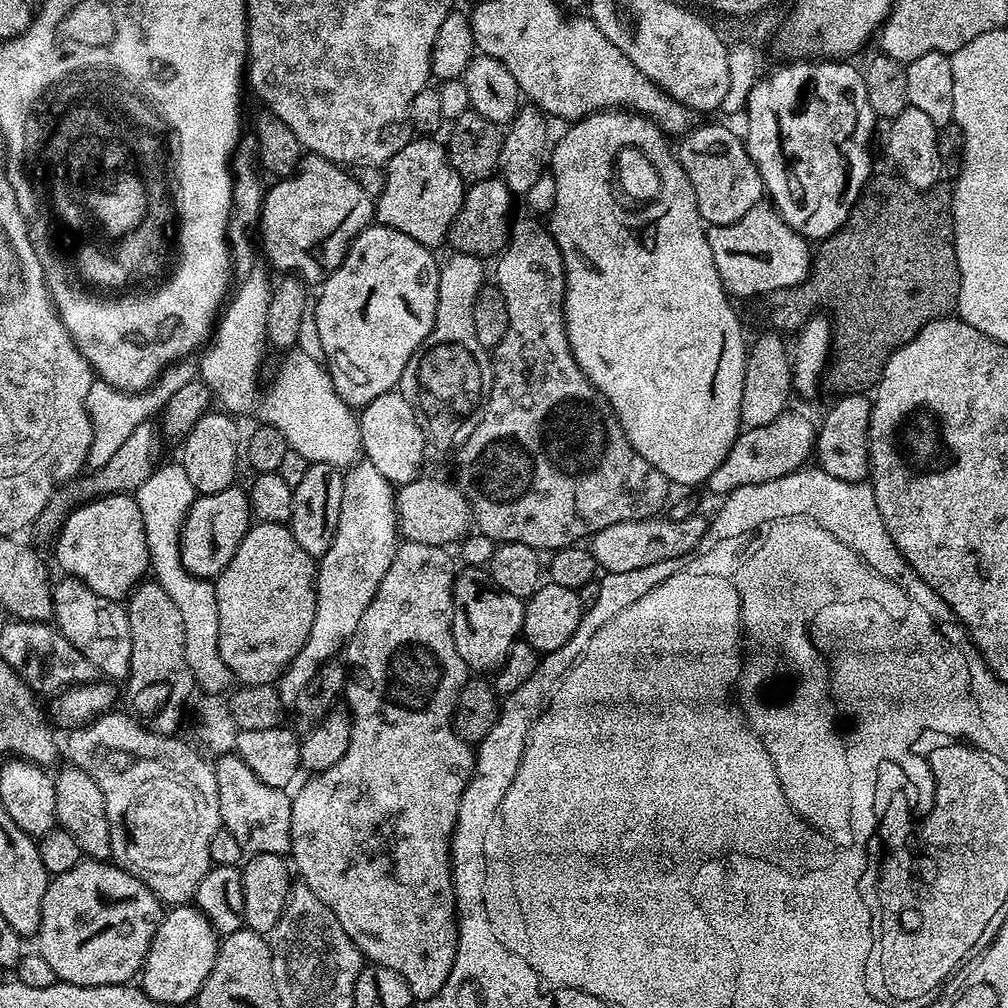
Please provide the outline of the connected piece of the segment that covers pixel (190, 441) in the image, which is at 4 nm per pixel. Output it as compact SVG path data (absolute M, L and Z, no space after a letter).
M209 410L183 437L184 449L178 457L179 463L186 470L186 478L194 490L201 496L218 494L218 490L226 490L237 483L236 463L242 460L242 432L236 429L231 415L223 410Z

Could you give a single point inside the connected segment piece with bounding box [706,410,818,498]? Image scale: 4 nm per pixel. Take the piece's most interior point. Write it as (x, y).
(760, 454)

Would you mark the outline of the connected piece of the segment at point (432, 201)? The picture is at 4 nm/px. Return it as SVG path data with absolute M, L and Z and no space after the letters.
M436 138L409 139L388 160L383 172L384 185L380 197L374 200L375 223L381 228L398 230L429 250L436 250L440 243L443 245L458 210L462 210L466 191L466 182L449 162L445 145L441 141L439 144Z

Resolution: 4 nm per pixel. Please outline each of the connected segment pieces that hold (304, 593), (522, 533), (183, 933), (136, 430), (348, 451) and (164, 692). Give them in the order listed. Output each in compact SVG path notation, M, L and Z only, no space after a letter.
M253 523L242 546L230 558L226 570L215 577L218 598L218 654L241 685L271 685L279 681L288 663L306 646L316 609L317 561L294 538L291 527L283 524Z
M539 219L520 220L511 227L510 237L504 246L503 252L495 257L496 277L494 283L496 289L506 298L506 310L510 314L510 326L506 330L506 338L498 342L498 346L491 349L490 359L492 361L492 389L486 410L482 414L482 422L474 426L474 434L466 438L461 448L455 449L456 477L454 483L460 489L460 493L468 499L468 505L472 511L472 524L482 535L488 535L490 539L500 544L513 544L522 542L537 550L555 550L575 545L585 536L591 538L596 532L613 526L615 523L630 522L631 520L650 519L665 511L669 503L668 488L670 481L664 477L662 470L650 466L634 446L626 438L618 418L608 405L608 399L593 386L582 374L574 354L570 350L570 342L566 334L566 322L564 321L564 295L566 294L566 278L564 277L564 263L562 254L558 250L558 242L552 236L552 229L547 223L539 224Z
M172 906L163 913L158 930L150 942L150 950L147 958L144 959L144 966L138 973L139 987L154 1002L162 1002L166 1006L172 1004L191 1005L195 1001L196 995L202 990L202 982L206 982L206 977L210 970L214 970L214 958L220 949L218 943L218 933L213 930L212 923L200 913L195 906Z
M146 419L138 426L134 426L130 430L130 434L124 437L122 446L118 446L118 450L114 450L110 462L106 462L100 468L91 469L87 474L81 475L77 479L69 480L62 490L57 491L36 519L35 531L40 531L48 538L55 537L74 506L79 506L101 496L135 493L136 489L142 486L142 482L146 482L146 478L150 478L150 474L155 472L161 463L160 440L162 441L162 432L157 425L155 428L152 423L151 419Z
M292 350L280 364L268 393L260 400L260 420L265 424L274 426L286 438L289 449L297 451L309 464L329 464L344 470L361 459L360 422L357 413L334 390L327 367L319 359L315 360L308 352Z
M155 582L137 584L126 601L126 607L130 622L130 670L123 685L125 688L122 688L123 703L124 700L128 703L127 711L143 728L163 736L179 733L180 723L184 720L184 707L188 704L188 695L196 688L190 662L186 662L186 634L182 630L182 610L174 606L174 598L170 598L170 594L166 594L166 590L162 590L162 586Z

